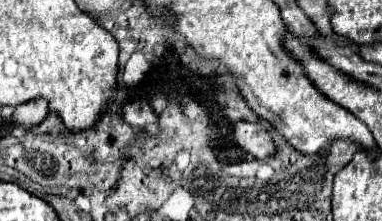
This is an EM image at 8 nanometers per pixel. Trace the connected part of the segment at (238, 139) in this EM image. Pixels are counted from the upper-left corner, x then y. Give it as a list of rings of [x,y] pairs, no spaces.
[[[233,123],[231,133],[233,143],[257,159],[265,159],[275,153],[271,133],[265,131],[261,123]]]

